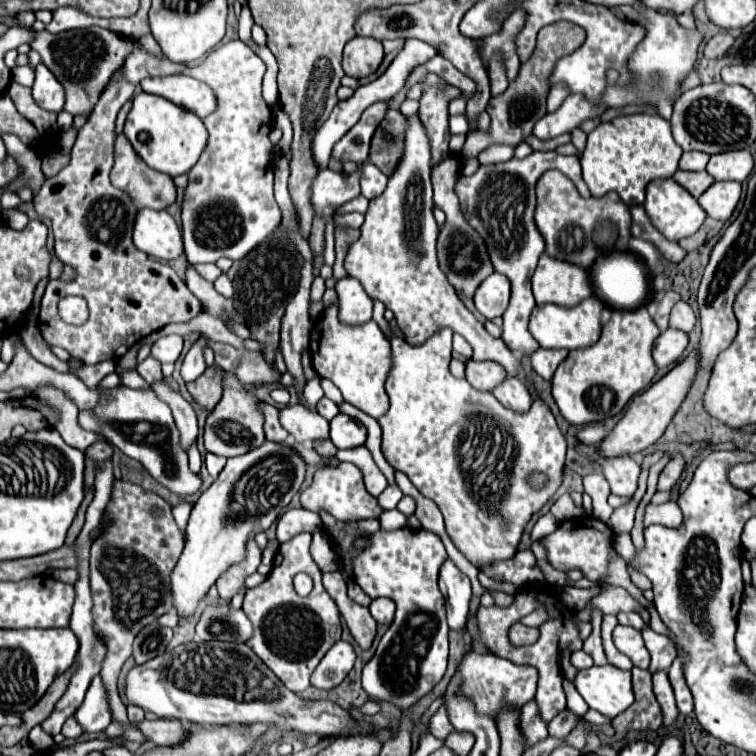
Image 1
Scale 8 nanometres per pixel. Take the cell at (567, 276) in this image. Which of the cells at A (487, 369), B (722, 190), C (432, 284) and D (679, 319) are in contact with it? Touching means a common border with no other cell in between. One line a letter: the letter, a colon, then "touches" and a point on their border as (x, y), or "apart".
A: apart
B: apart
C: apart
D: apart

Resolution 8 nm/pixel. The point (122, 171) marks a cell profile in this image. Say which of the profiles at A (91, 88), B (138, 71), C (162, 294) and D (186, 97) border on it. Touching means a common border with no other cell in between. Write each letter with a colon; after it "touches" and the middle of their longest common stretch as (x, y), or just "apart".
A: apart
B: apart
C: touches (113, 183)
D: apart

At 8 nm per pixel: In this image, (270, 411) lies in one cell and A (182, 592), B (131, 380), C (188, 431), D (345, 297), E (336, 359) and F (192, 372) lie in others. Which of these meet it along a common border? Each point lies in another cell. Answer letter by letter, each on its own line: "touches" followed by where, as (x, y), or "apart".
A: touches (275, 441)
B: apart
C: apart
D: apart
E: apart
F: apart

